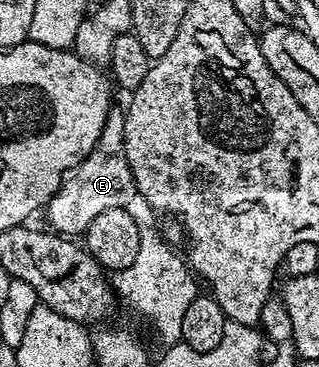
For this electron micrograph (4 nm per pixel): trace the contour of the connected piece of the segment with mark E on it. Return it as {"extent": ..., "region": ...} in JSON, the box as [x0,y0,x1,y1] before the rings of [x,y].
{"extent":[44,106,136,238],"region":[[[118,106],[111,107],[104,122],[104,130],[96,146],[78,163],[77,168],[62,182],[62,188],[46,203],[44,215],[51,229],[67,238],[81,237],[88,225],[104,210],[116,210],[133,205],[136,189],[132,170],[124,150],[124,122],[126,113]]]}

